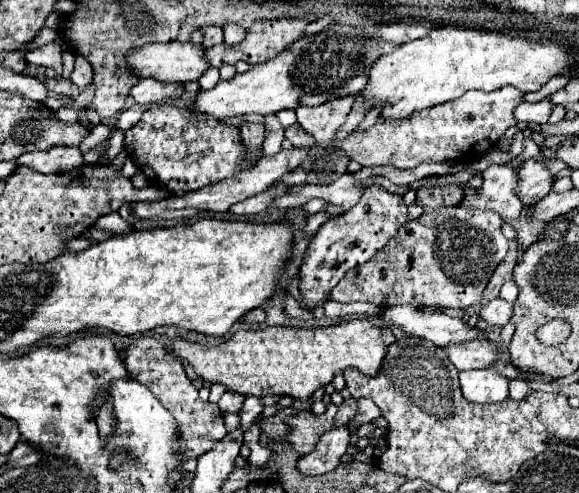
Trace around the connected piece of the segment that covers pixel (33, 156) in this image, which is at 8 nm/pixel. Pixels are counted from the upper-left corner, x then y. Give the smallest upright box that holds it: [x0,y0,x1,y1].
[17,147,83,173]

